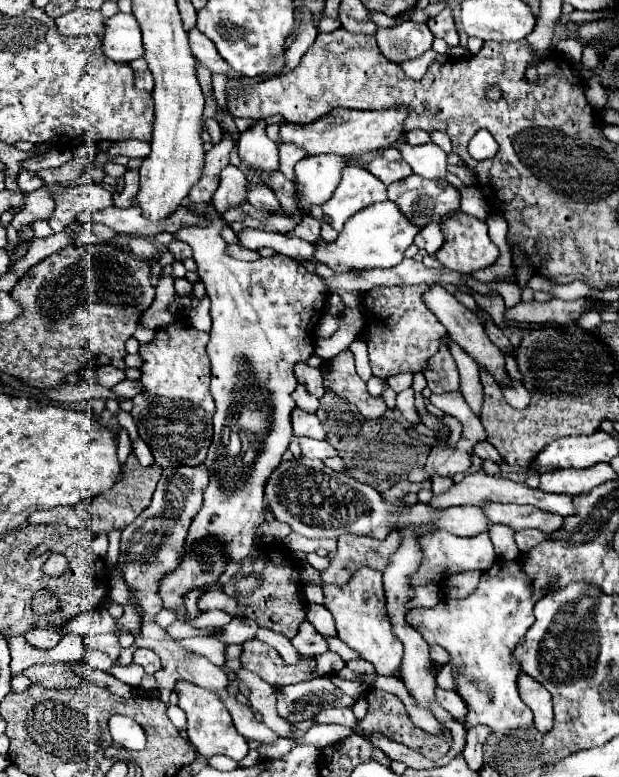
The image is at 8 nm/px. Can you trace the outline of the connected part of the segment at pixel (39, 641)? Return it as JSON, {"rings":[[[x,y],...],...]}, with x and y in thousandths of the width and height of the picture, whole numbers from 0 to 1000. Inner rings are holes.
{"rings":[[[84,806],[84,808],[58,808],[58,811],[45,811],[42,824],[45,824],[52,831],[65,834],[65,837],[81,837],[81,834],[87,834],[87,831],[97,826],[100,819],[103,819],[103,816],[97,813],[97,808]]]}

